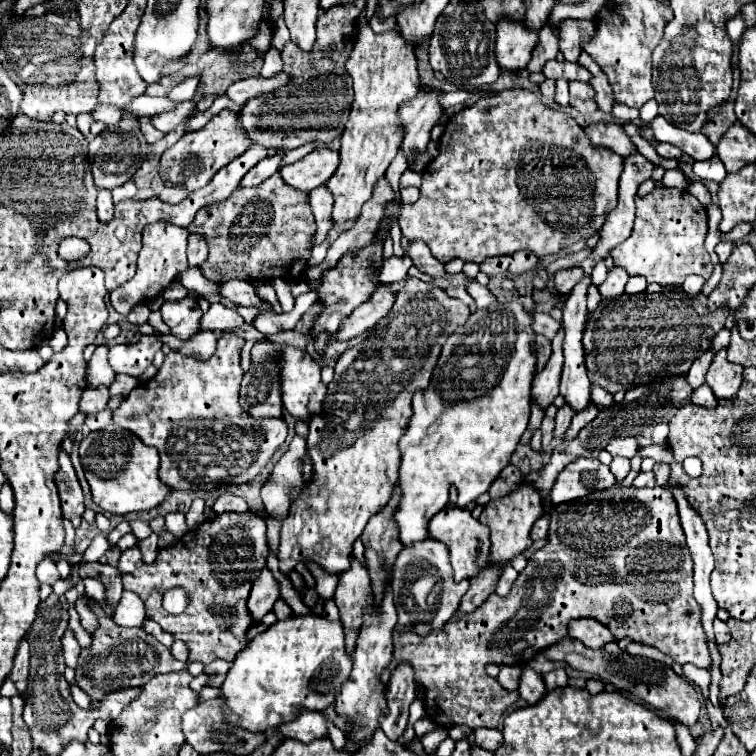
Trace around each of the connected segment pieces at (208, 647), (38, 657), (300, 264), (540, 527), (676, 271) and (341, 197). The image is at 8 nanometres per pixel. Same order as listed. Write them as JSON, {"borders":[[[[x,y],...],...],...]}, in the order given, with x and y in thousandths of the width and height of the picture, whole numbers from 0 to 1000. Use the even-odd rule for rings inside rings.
{"borders":[[[[328,676],[328,679],[294,679],[283,687],[270,689],[262,700],[251,700],[243,710],[235,713],[233,721],[212,726],[209,737],[198,747],[188,747],[177,758],[169,758],[161,763],[164,779],[177,782],[185,787],[193,803],[193,816],[206,821],[217,835],[228,837],[230,845],[241,845],[249,858],[249,874],[265,874],[270,880],[280,877],[283,872],[299,872],[307,874],[317,858],[325,856],[323,837],[333,827],[325,792],[331,784],[333,766],[344,761],[344,753],[352,747],[354,737],[354,718],[352,718],[352,692],[349,684]],[[220,776],[241,776],[251,787],[251,798],[238,813],[225,813],[214,803],[214,790],[220,784]]],[[[66,787],[63,792],[58,792],[50,803],[48,811],[48,821],[42,824],[40,840],[37,840],[37,851],[40,851],[40,901],[37,901],[37,911],[32,917],[32,954],[40,962],[42,978],[48,978],[48,964],[71,964],[74,972],[79,975],[79,980],[87,985],[98,978],[103,978],[106,983],[114,983],[116,975],[116,964],[124,959],[127,951],[140,951],[148,954],[156,948],[156,943],[172,930],[177,927],[180,919],[185,919],[185,909],[177,911],[161,911],[161,914],[151,914],[143,917],[143,922],[135,927],[132,938],[127,940],[116,940],[116,938],[106,938],[90,914],[90,901],[85,898],[85,869],[82,869],[82,858],[79,858],[79,843],[87,832],[90,824],[90,795],[85,787]]],[[[369,229],[336,247],[316,246],[307,261],[267,274],[249,298],[251,308],[267,308],[275,316],[278,337],[267,348],[267,361],[280,372],[304,369],[397,369],[397,361],[410,340],[410,313],[418,306],[415,284],[407,269],[407,255],[397,255],[378,243]]],[[[717,681],[717,684],[706,692],[701,710],[704,710],[704,716],[712,716],[712,713],[722,713],[722,708],[725,708],[725,684]]],[[[868,247],[852,263],[841,263],[841,292],[836,311],[810,329],[812,351],[828,356],[831,364],[852,364],[857,374],[902,377],[915,361],[939,366],[944,348],[931,329],[937,306],[934,276],[905,250]]],[[[479,22],[476,46],[458,81],[458,94],[468,107],[468,134],[460,163],[450,181],[452,213],[444,229],[431,242],[442,261],[439,298],[455,298],[476,284],[479,271],[492,261],[492,250],[508,234],[513,218],[524,208],[532,187],[529,157],[524,155],[532,134],[553,126],[553,91],[548,62],[537,57],[524,41],[497,46]]]]}

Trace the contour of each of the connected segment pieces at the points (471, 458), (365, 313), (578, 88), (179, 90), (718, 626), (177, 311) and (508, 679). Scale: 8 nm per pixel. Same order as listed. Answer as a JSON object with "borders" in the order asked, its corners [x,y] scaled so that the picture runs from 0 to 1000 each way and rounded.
{"borders":[[[[685,398],[653,401],[646,409],[632,409],[608,435],[601,438],[601,443],[593,446],[566,515],[553,517],[545,528],[548,549],[537,575],[529,581],[532,604],[524,636],[529,665],[519,681],[534,724],[569,710],[566,689],[590,671],[595,644],[606,647],[606,671],[611,673],[632,655],[643,652],[648,639],[675,612],[701,554],[701,512],[709,491],[706,438],[701,427],[701,414],[693,411]]],[[[511,374],[500,377],[500,382],[489,393],[489,398],[479,401],[474,409],[466,411],[463,419],[455,422],[455,427],[450,430],[450,438],[442,443],[442,448],[460,451],[466,446],[474,446],[474,443],[495,435],[495,430],[505,419],[513,417],[519,403],[521,403],[521,385],[516,382],[516,377],[511,377]]],[[[754,110],[754,128],[765,128],[765,131],[780,131],[786,126],[783,115],[778,110]]],[[[265,101],[245,104],[228,118],[222,128],[225,128],[225,131],[228,131],[229,134],[238,134],[238,135],[254,132],[263,104]]],[[[944,819],[944,840],[947,840],[947,851],[955,853],[955,851],[963,851],[966,848],[966,835],[963,835],[963,827],[952,819]]],[[[246,393],[241,398],[225,401],[217,398],[214,403],[214,422],[225,433],[225,440],[241,451],[254,448],[257,443],[265,440],[265,419],[267,409],[254,393]]],[[[667,880],[659,898],[669,914],[683,914],[685,911],[685,898],[688,898],[688,882],[685,880]]]]}

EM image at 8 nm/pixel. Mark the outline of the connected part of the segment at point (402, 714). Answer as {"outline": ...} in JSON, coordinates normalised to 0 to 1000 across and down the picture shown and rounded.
{"outline":[[[529,877],[519,888],[511,925],[513,925],[513,946],[503,951],[503,962],[519,980],[526,980],[540,956],[540,935],[550,925],[545,880]]]}

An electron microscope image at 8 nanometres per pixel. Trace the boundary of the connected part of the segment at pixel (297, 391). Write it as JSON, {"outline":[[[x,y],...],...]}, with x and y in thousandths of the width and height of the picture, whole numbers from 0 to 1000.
{"outline":[[[394,459],[373,462],[373,530],[392,557],[410,557],[429,538],[431,509],[423,504],[423,485]]]}

